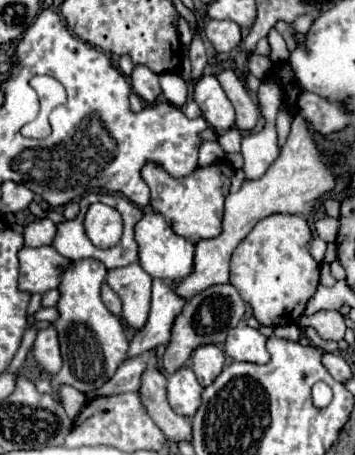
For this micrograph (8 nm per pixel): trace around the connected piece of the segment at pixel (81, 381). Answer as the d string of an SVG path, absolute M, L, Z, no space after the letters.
M80 259L72 261L68 271L62 275L60 283L60 301L58 311L60 319L54 323L60 337L60 351L64 365L62 369L50 379L52 383L52 397L60 403L60 387L70 385L78 389L80 393L94 393L100 389L116 369L126 361L128 357L128 339L122 327L120 317L112 315L106 305L100 299L100 285L106 277L106 267L96 259Z

